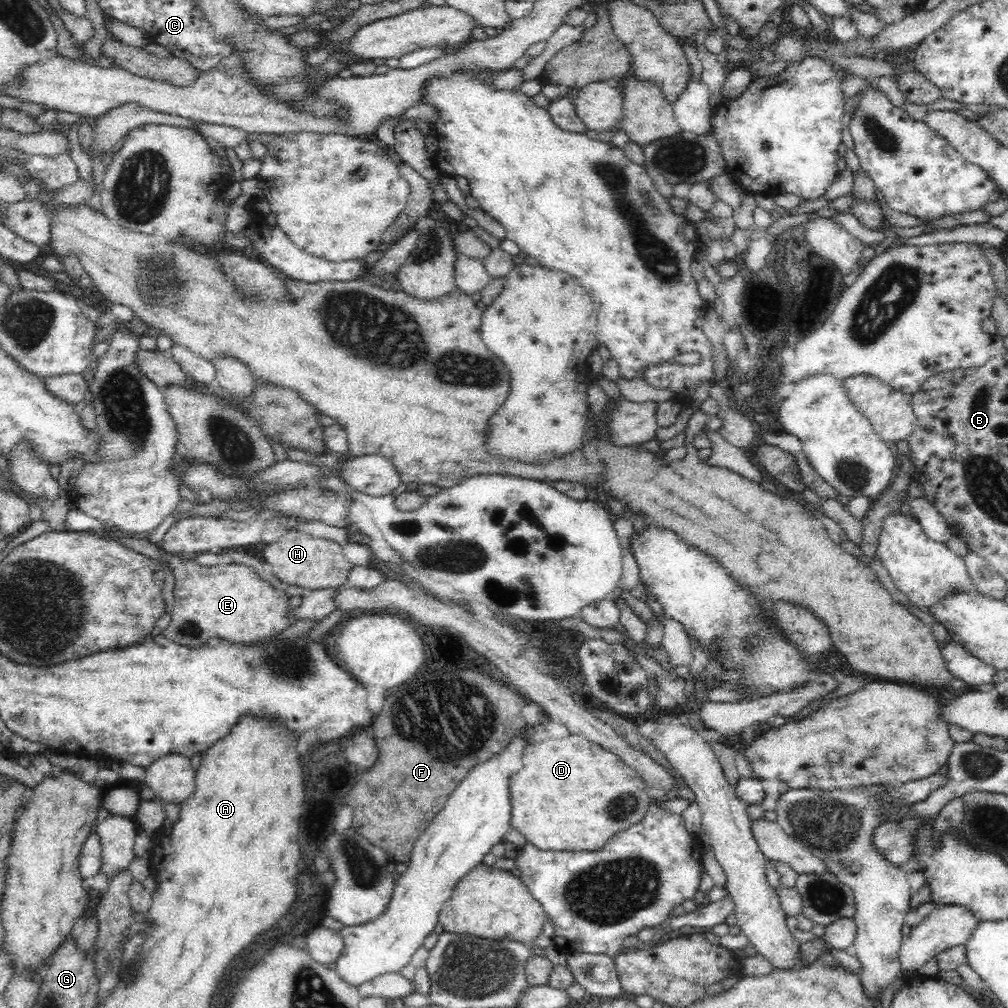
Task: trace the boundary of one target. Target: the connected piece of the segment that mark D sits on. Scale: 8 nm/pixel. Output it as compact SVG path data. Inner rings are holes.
M570 735L562 740L527 745L522 754L522 768L508 776L510 793L510 824L525 840L543 851L600 850L616 832L640 822L652 804L654 795L646 783L616 755L598 744L588 742L584 735Z

